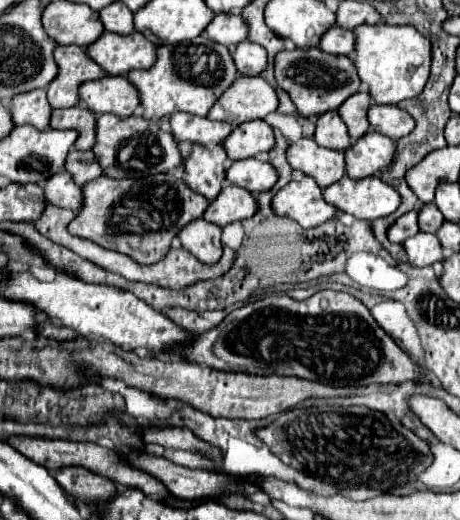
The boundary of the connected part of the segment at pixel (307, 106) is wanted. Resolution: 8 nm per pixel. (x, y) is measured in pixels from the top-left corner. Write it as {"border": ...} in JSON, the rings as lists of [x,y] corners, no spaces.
{"border":[[[294,49],[278,53],[274,75],[278,85],[290,93],[294,105],[298,107],[298,113],[304,117],[336,111],[360,87],[360,77],[350,57],[330,55],[320,49]]]}

